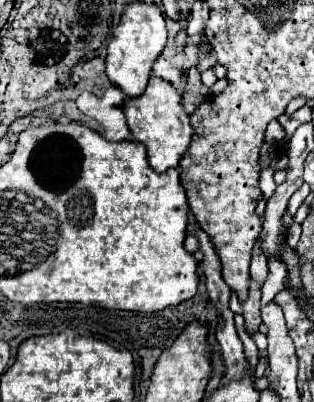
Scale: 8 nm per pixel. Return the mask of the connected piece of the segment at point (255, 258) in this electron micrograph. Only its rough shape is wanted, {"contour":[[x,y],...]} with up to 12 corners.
{"contour":[[257,238],[252,253],[250,276],[262,287],[268,274],[267,259]]}

